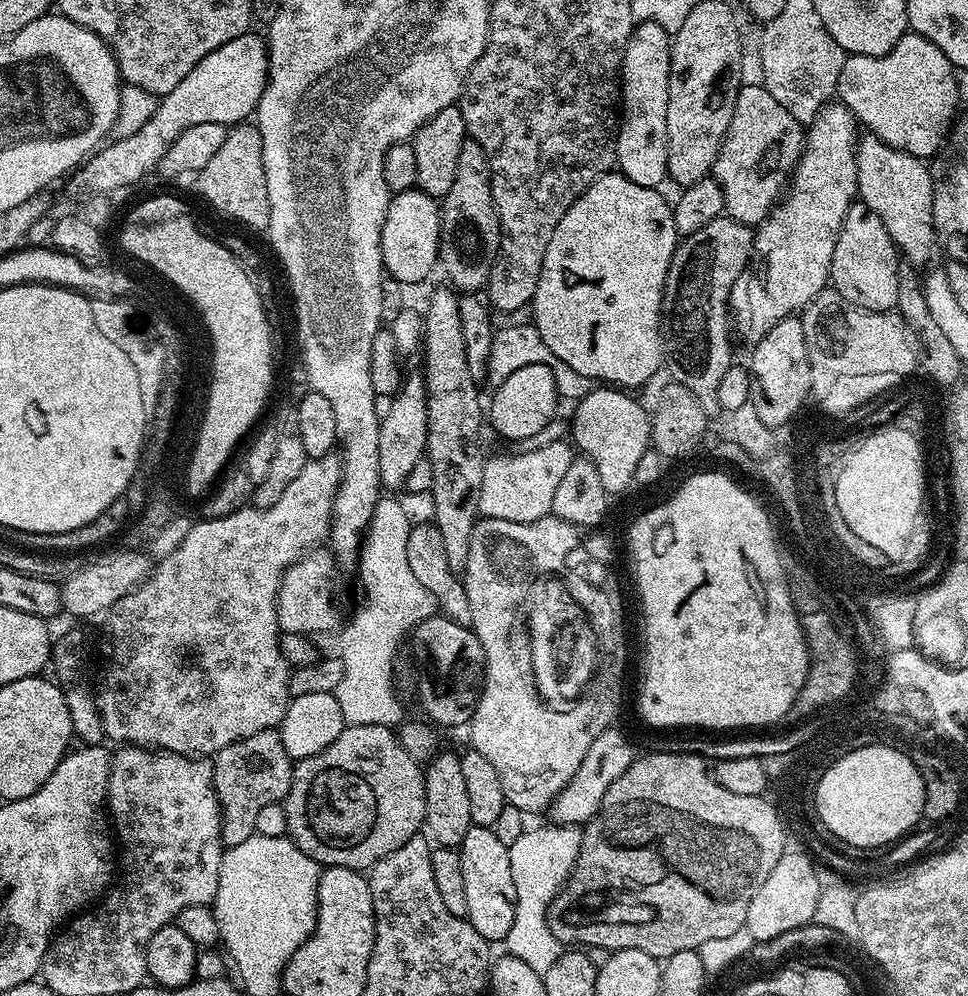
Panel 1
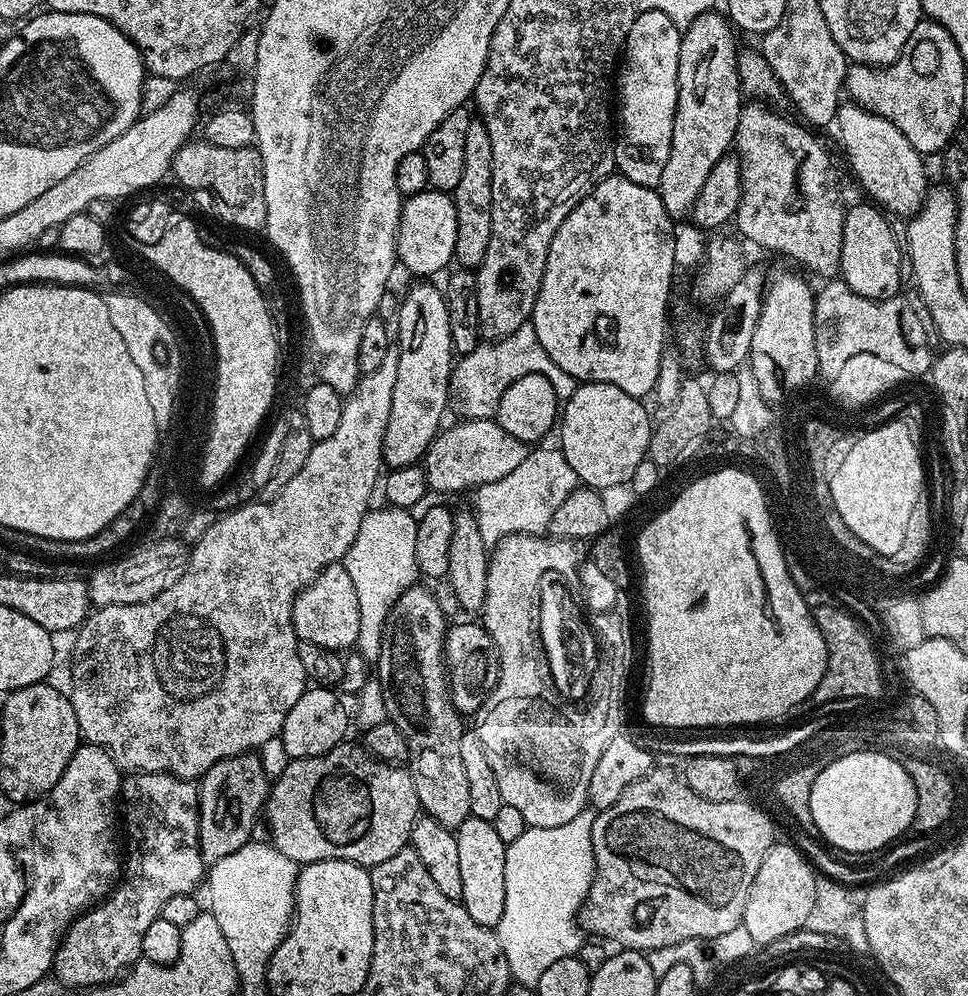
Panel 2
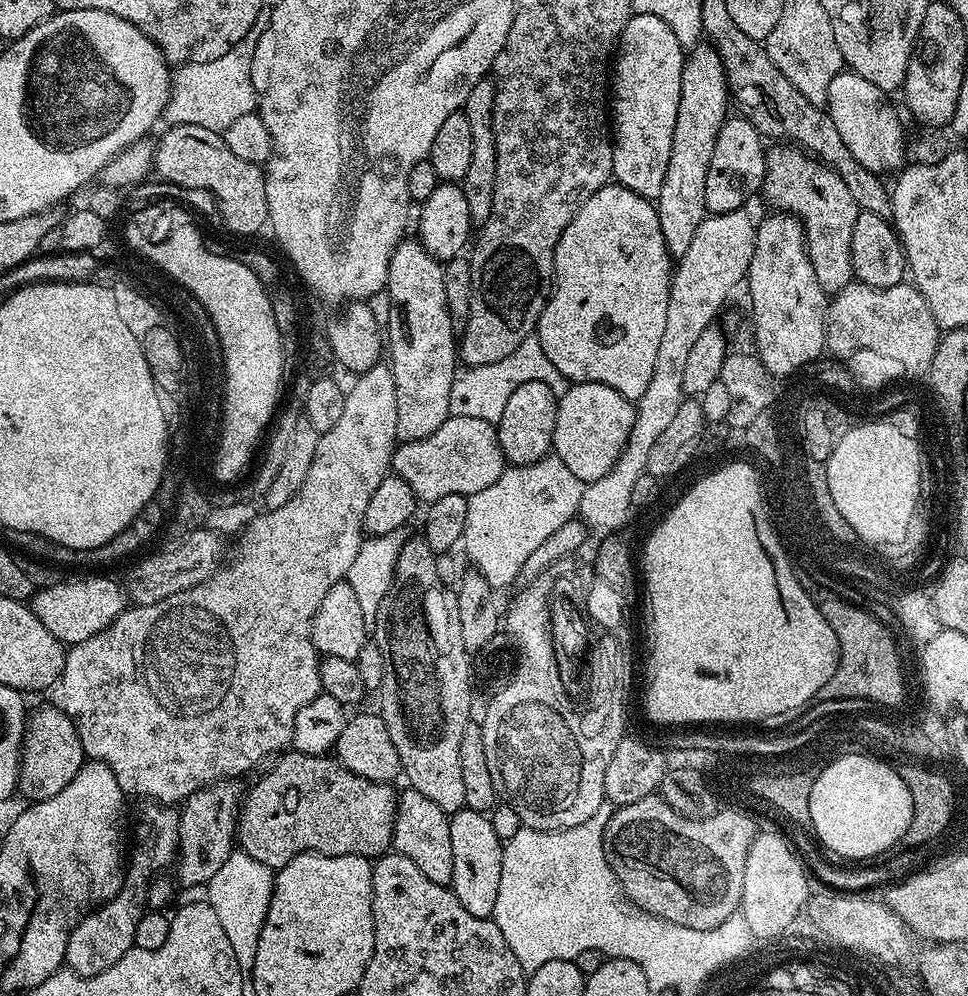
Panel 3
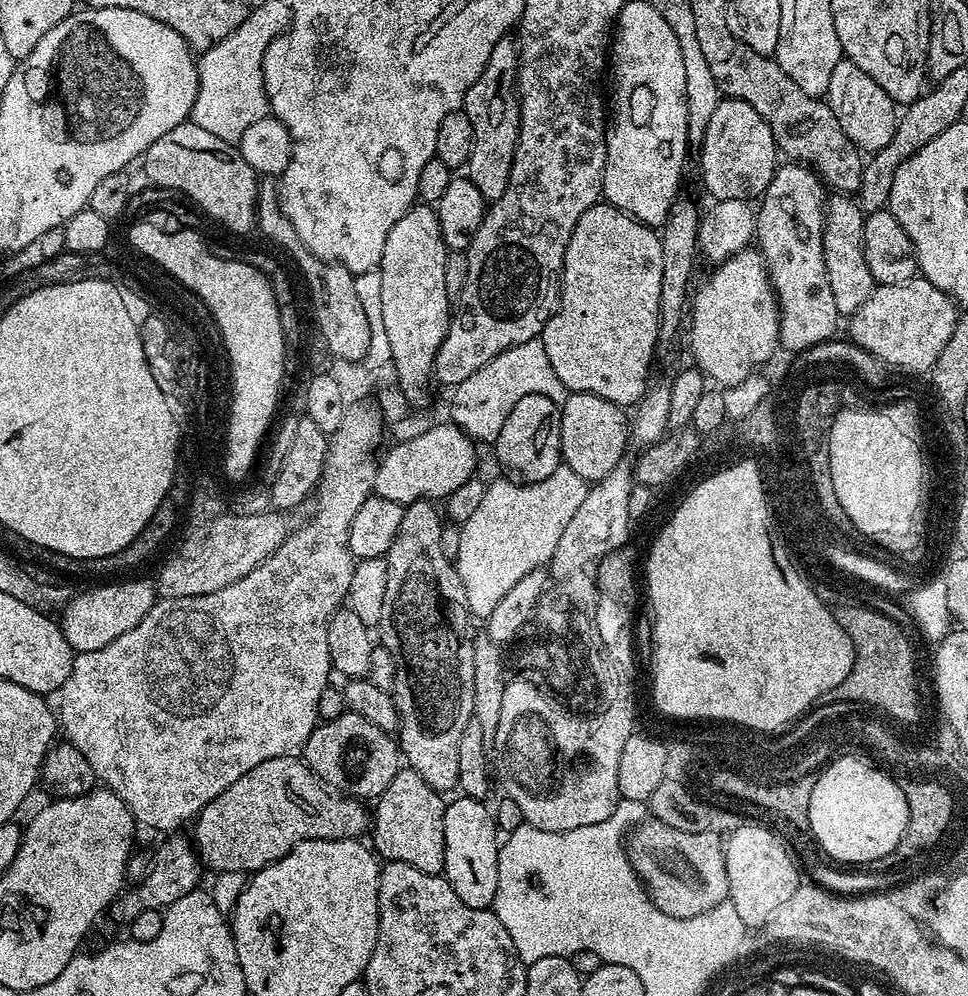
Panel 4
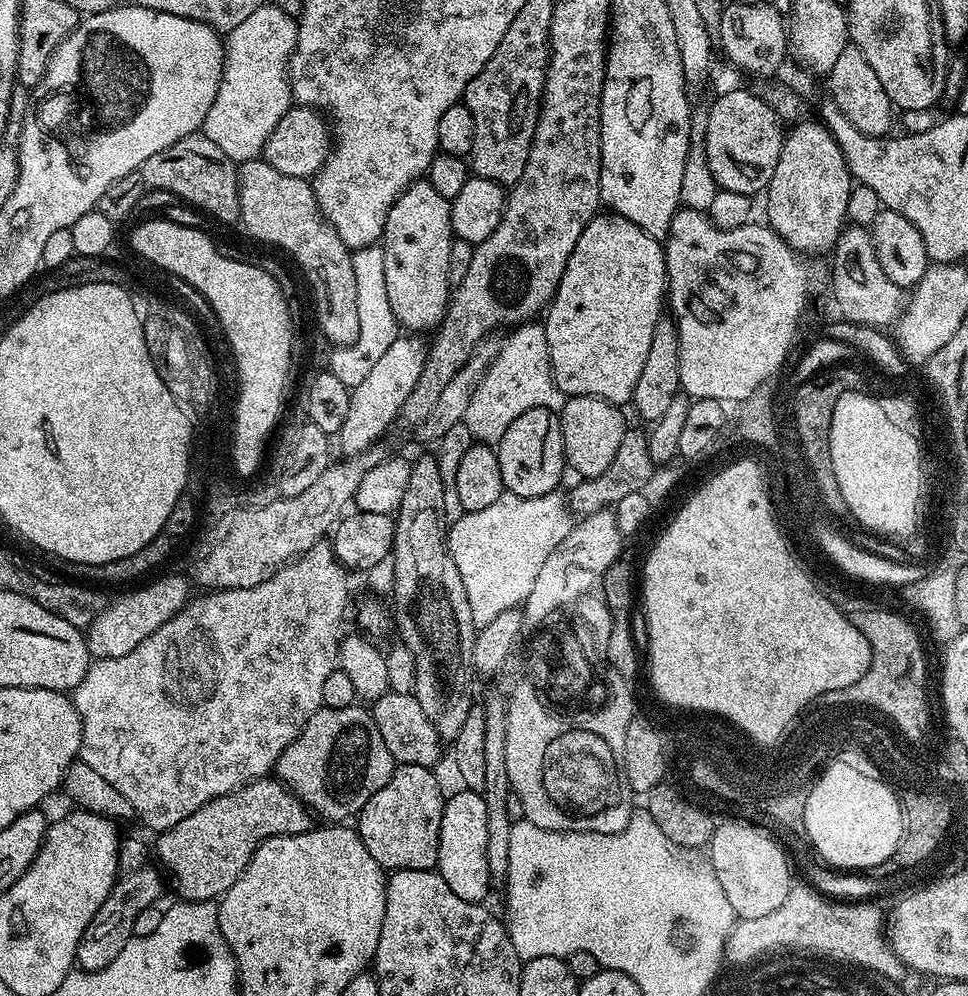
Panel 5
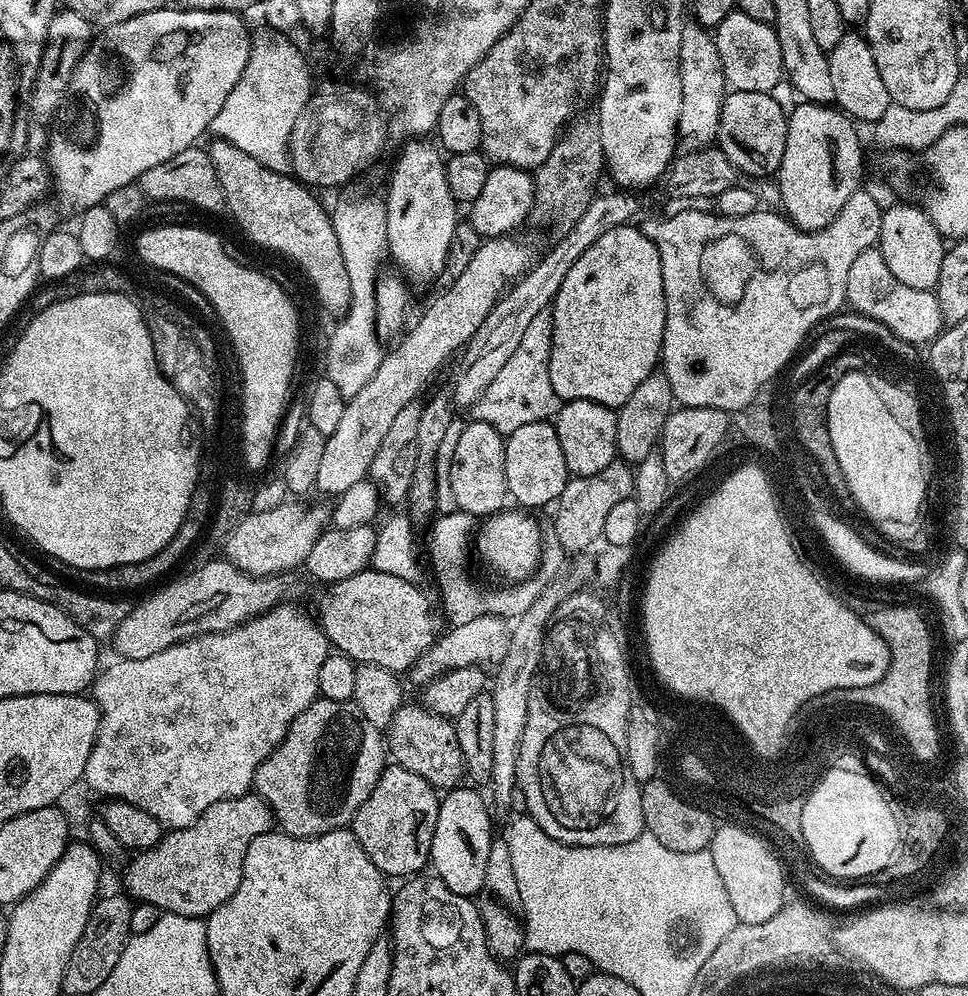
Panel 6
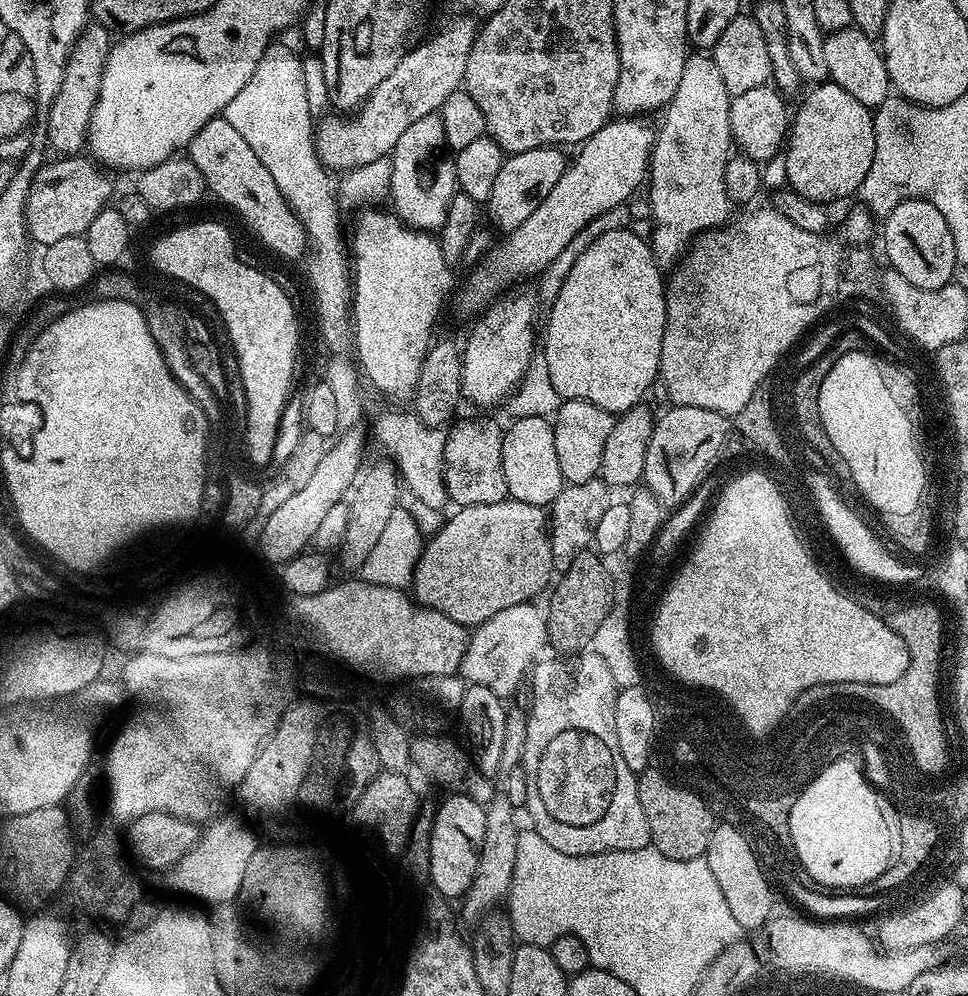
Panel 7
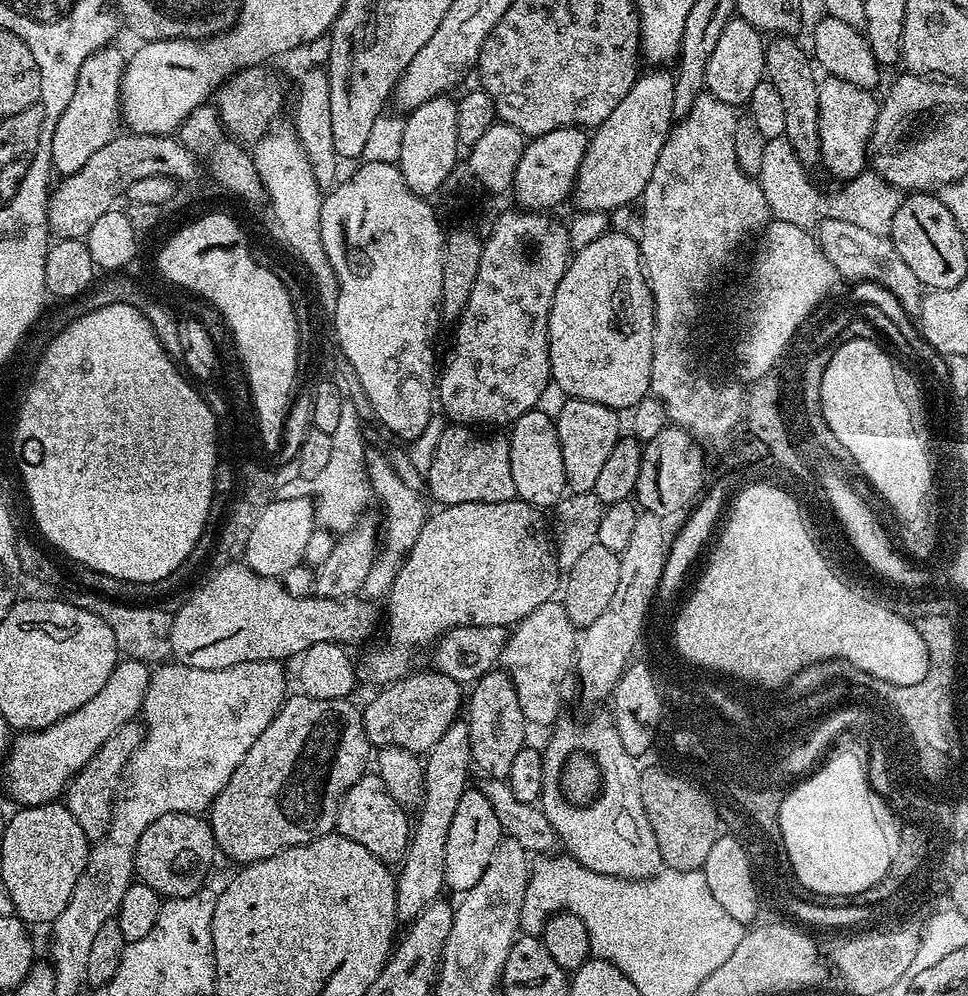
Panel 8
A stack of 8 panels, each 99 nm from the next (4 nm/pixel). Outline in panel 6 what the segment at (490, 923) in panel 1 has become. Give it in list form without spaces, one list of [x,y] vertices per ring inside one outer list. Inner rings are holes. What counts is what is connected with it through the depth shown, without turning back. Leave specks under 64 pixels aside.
[[[456,786],[443,793],[438,810],[438,826],[434,826],[430,868],[443,884],[454,890],[454,894],[472,898],[483,885],[494,833],[486,800],[484,805],[484,800],[475,792],[475,787],[462,787]]]

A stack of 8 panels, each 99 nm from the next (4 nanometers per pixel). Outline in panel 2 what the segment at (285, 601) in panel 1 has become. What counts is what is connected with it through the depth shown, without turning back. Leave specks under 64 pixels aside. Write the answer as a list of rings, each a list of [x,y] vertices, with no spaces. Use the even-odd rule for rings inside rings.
[[[343,563],[326,566],[318,578],[314,578],[314,582],[310,582],[296,595],[292,607],[292,625],[297,640],[314,643],[315,646],[326,647],[339,654],[355,645],[359,625],[358,594]]]

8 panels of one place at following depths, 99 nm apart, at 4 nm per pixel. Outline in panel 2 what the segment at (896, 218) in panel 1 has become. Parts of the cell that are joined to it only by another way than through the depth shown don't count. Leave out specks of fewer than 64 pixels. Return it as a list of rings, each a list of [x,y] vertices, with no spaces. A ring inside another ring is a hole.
[[[851,102],[841,103],[836,112],[834,128],[840,131],[844,156],[848,159],[853,174],[860,179],[861,186],[868,191],[867,197],[893,217],[912,217],[924,201],[930,179],[924,173],[925,157],[914,150],[910,142],[906,142],[906,134],[902,134],[902,130],[898,130],[894,122],[882,118],[877,112],[871,112],[861,104]]]

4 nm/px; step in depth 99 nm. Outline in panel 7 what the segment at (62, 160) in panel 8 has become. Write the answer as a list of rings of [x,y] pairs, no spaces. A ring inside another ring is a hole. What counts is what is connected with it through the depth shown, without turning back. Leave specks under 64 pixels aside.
[[[89,23],[80,33],[68,61],[64,63],[62,82],[58,94],[48,111],[48,144],[56,154],[76,154],[85,147],[88,134],[88,113],[96,102],[96,89],[100,86],[102,70],[114,40],[108,29],[98,23]]]

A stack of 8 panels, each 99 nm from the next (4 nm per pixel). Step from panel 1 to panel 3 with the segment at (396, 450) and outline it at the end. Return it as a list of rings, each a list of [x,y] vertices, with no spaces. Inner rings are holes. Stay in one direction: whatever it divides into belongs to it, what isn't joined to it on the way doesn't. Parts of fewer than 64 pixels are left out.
[[[405,238],[392,252],[388,267],[388,320],[386,316],[386,356],[394,374],[394,390],[398,398],[397,441],[421,440],[449,418],[450,390],[458,369],[458,336],[452,333],[454,321],[446,306],[446,289],[442,286],[444,265],[434,259],[419,239]]]

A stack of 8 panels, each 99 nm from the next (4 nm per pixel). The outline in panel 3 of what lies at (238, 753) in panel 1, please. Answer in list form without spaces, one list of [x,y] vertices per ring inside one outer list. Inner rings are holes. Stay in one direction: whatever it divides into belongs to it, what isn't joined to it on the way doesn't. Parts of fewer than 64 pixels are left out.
[[[225,778],[213,780],[211,784],[197,790],[194,795],[183,801],[181,812],[178,812],[180,821],[180,839],[178,841],[178,865],[180,864],[181,885],[207,885],[214,874],[218,874],[222,862],[230,858],[234,845],[238,840],[238,817],[242,803],[242,788],[235,779]]]

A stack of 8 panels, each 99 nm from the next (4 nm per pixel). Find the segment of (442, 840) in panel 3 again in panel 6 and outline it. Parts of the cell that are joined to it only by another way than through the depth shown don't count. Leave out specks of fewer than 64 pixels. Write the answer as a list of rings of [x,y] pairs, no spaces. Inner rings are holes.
[[[392,762],[378,778],[370,798],[352,815],[350,831],[385,877],[411,878],[429,867],[440,801],[437,789],[430,782]]]

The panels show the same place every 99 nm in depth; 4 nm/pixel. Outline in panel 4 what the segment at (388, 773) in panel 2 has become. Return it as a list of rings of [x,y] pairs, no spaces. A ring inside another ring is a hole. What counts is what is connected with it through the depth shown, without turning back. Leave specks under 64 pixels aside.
[[[293,754],[291,756],[270,758],[270,762],[262,762],[258,766],[254,766],[254,770],[246,770],[246,774],[242,774],[242,778],[238,778],[238,782],[226,786],[226,790],[222,790],[222,794],[218,794],[218,798],[211,800],[211,802],[198,813],[194,820],[194,825],[196,824],[196,836],[194,835],[196,851],[200,854],[203,867],[205,869],[213,868],[213,873],[243,872],[245,874],[251,874],[257,872],[259,868],[264,868],[266,865],[272,864],[276,860],[281,860],[283,856],[290,854],[290,850],[294,850],[294,846],[298,846],[307,840],[354,840],[363,837],[363,832],[365,835],[370,828],[370,812],[369,809],[364,809],[360,804],[363,803],[361,803],[359,799],[341,798],[339,795],[329,791],[326,785],[313,774],[311,768],[304,763],[299,755]]]

